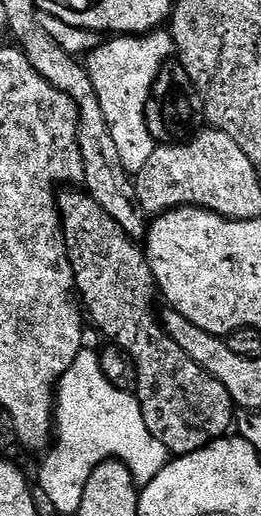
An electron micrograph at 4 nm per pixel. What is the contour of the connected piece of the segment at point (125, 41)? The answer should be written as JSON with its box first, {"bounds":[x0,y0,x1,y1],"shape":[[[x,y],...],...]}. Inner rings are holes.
{"bounds":[86,28,175,176],"shape":[[[160,28],[149,34],[108,37],[86,55],[86,70],[100,98],[125,172],[130,176],[139,174],[155,151],[157,143],[147,127],[147,104],[151,100],[151,89],[155,87],[155,77],[168,65],[170,58],[167,57],[174,54],[175,41],[171,39],[170,29]]]}

